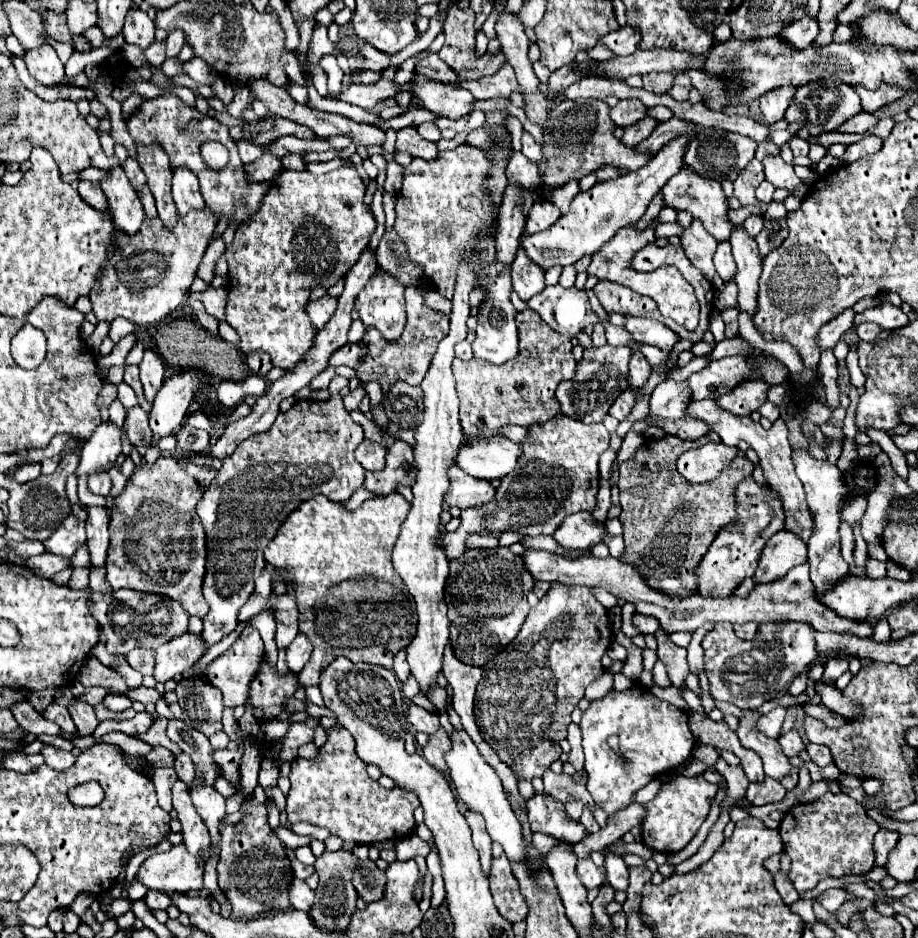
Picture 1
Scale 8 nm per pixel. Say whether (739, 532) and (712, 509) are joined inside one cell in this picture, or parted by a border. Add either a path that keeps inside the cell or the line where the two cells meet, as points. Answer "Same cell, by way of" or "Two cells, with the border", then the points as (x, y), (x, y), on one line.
Two cells, with the border (694, 565), (700, 560), (700, 557), (704, 556), (704, 553), (707, 553), (719, 532), (737, 518), (738, 485), (744, 480)

